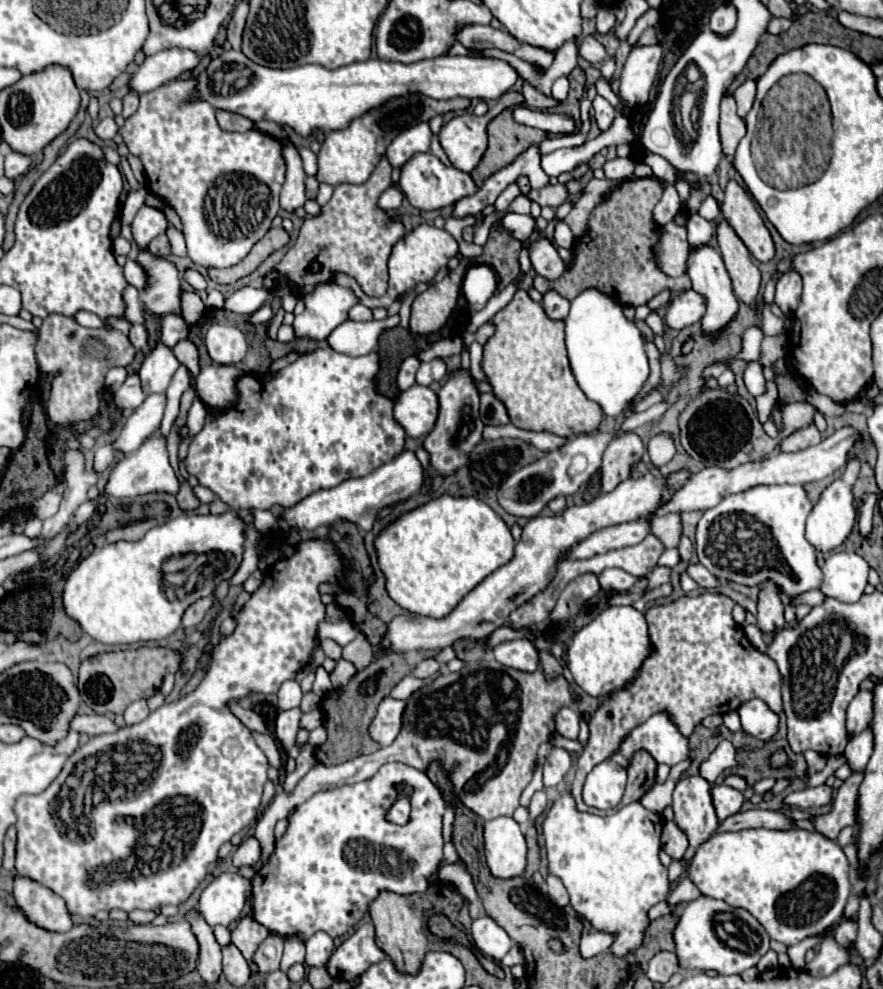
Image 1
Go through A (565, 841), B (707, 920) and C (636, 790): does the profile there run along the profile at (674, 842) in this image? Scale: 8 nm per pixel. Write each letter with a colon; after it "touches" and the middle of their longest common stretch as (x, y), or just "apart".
A: touches (661, 835)
B: apart
C: apart

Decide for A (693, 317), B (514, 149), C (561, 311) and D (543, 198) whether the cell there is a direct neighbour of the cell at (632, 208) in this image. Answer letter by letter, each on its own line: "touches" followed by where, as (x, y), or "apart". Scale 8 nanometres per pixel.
A: touches (683, 291)
B: apart
C: touches (558, 293)
D: apart

